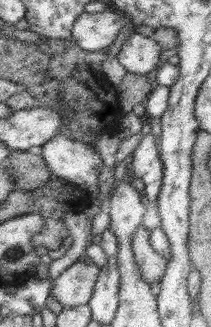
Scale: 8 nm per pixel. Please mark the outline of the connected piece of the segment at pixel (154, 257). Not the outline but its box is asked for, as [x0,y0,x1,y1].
[131,225,168,289]

